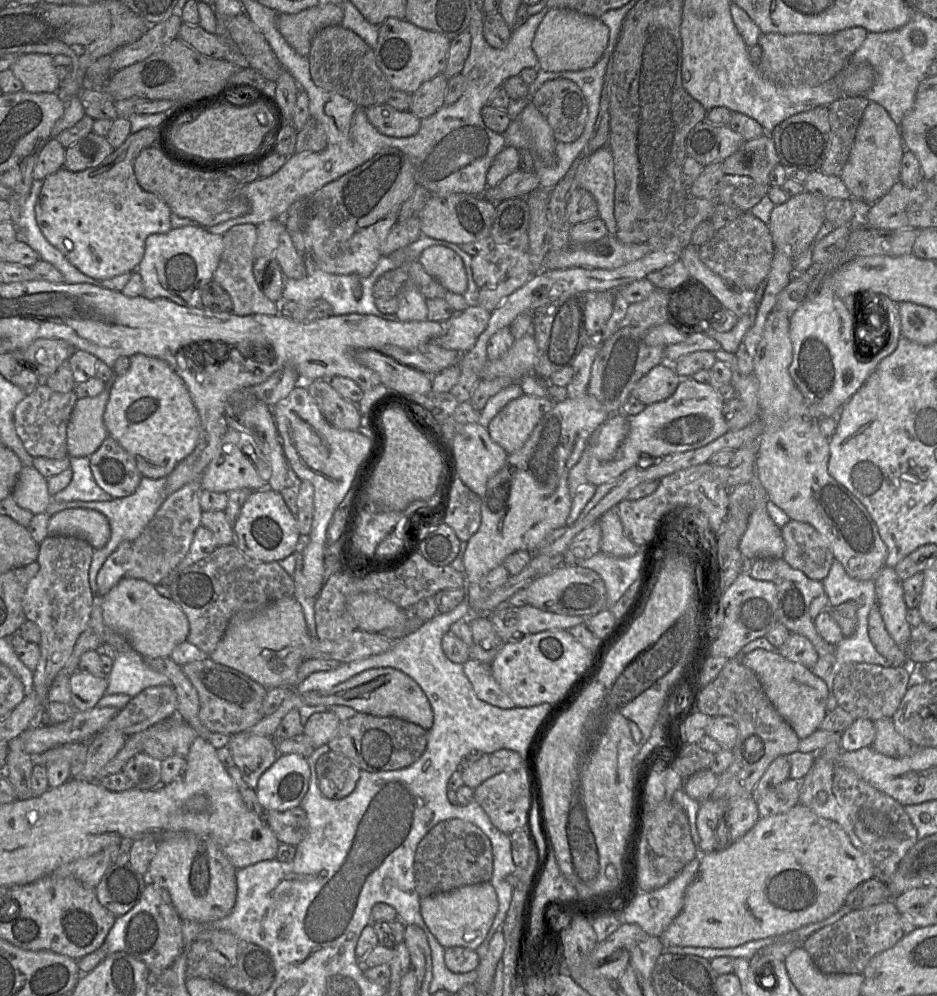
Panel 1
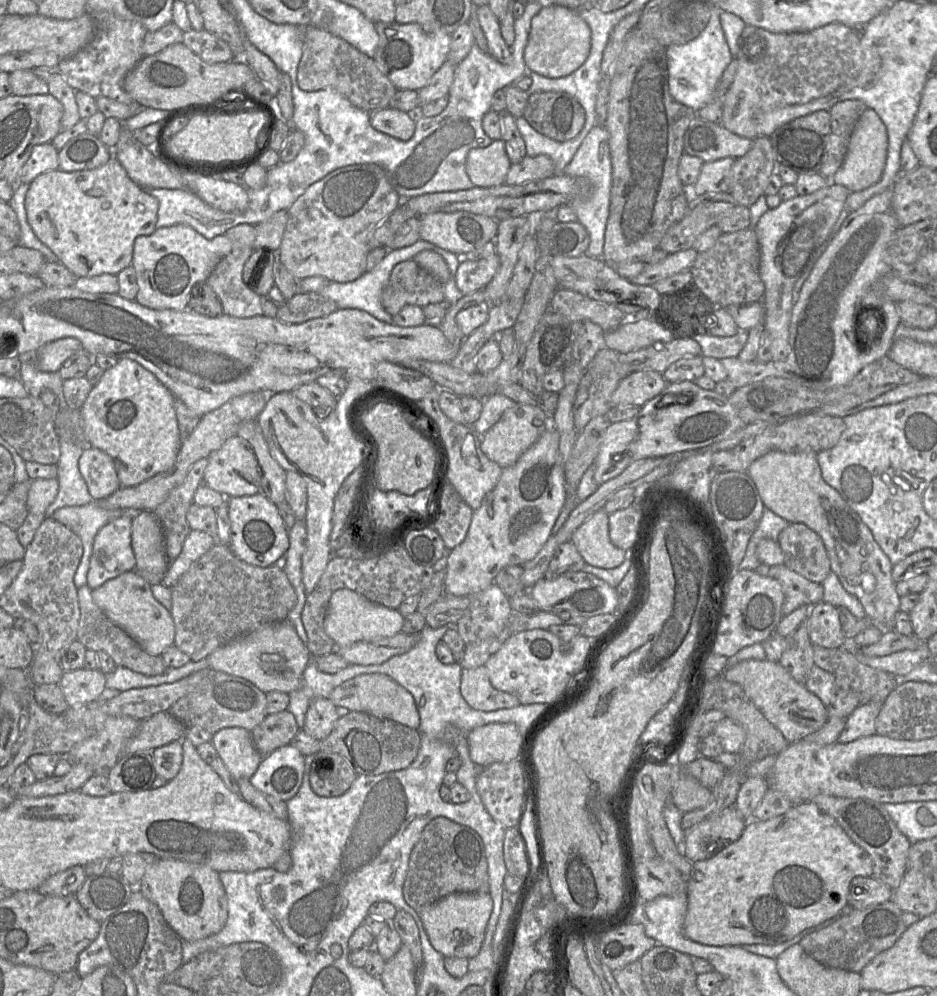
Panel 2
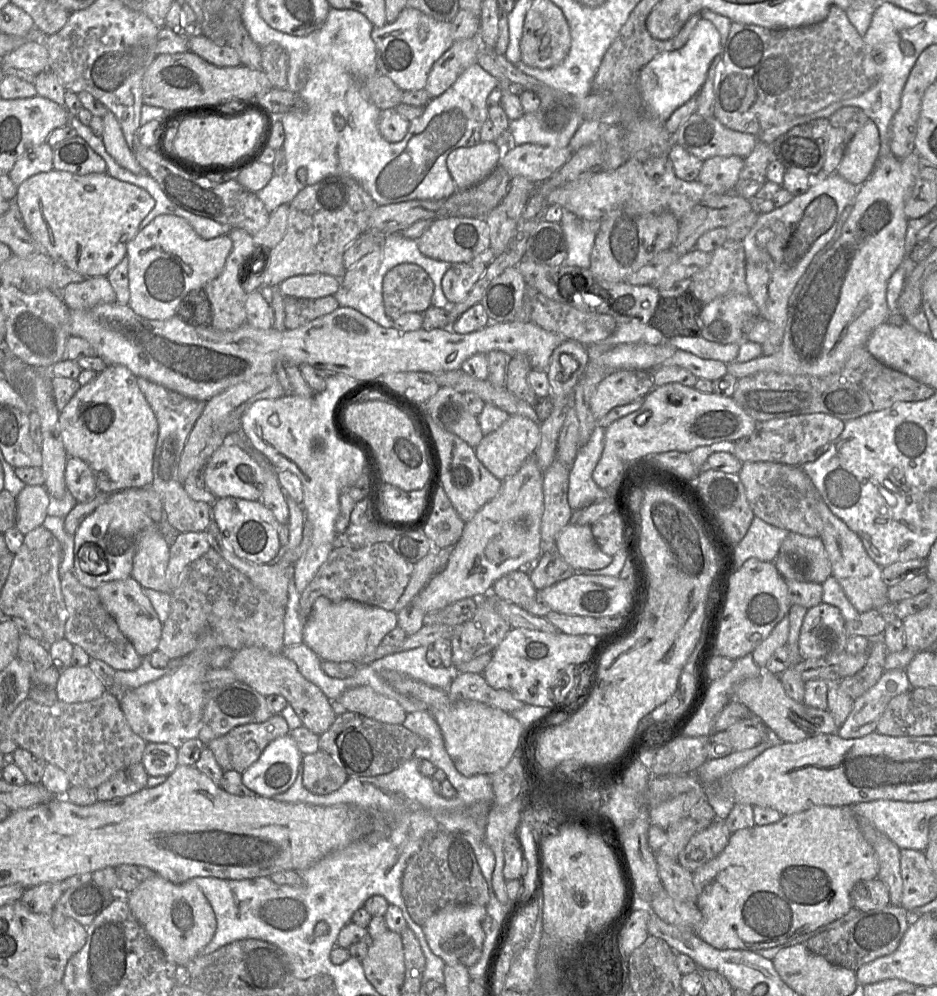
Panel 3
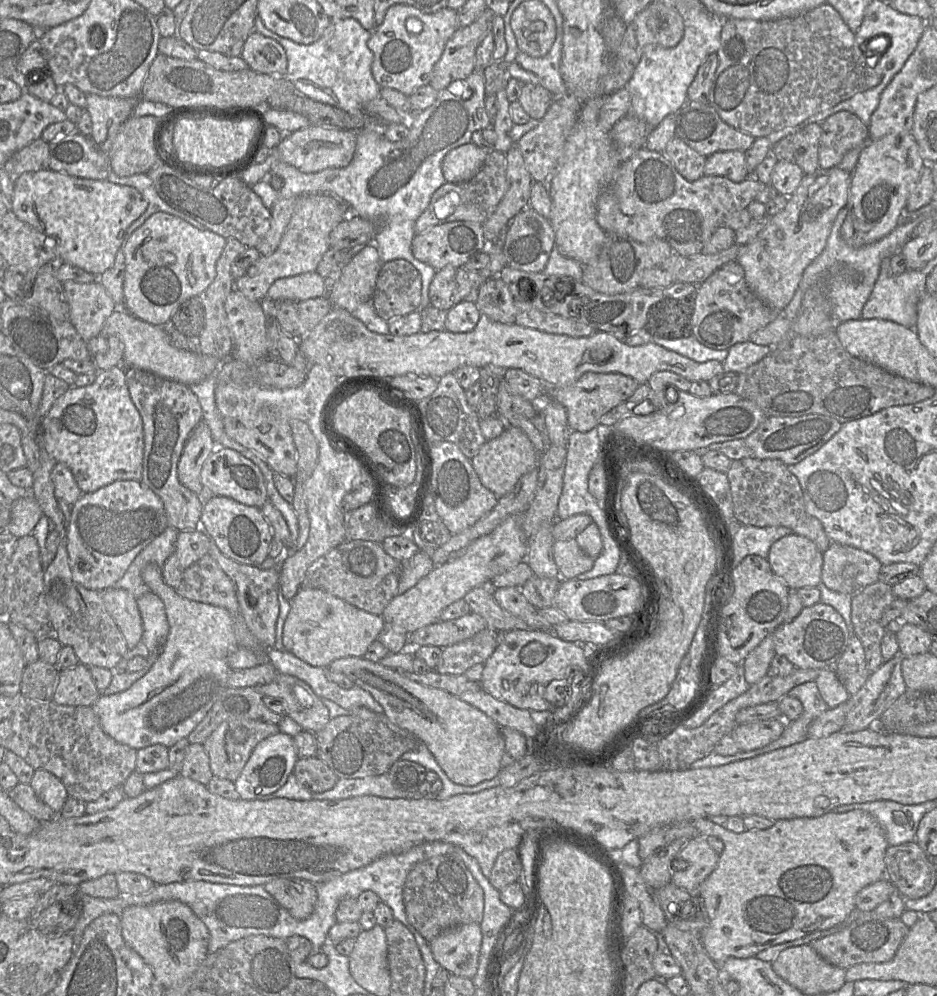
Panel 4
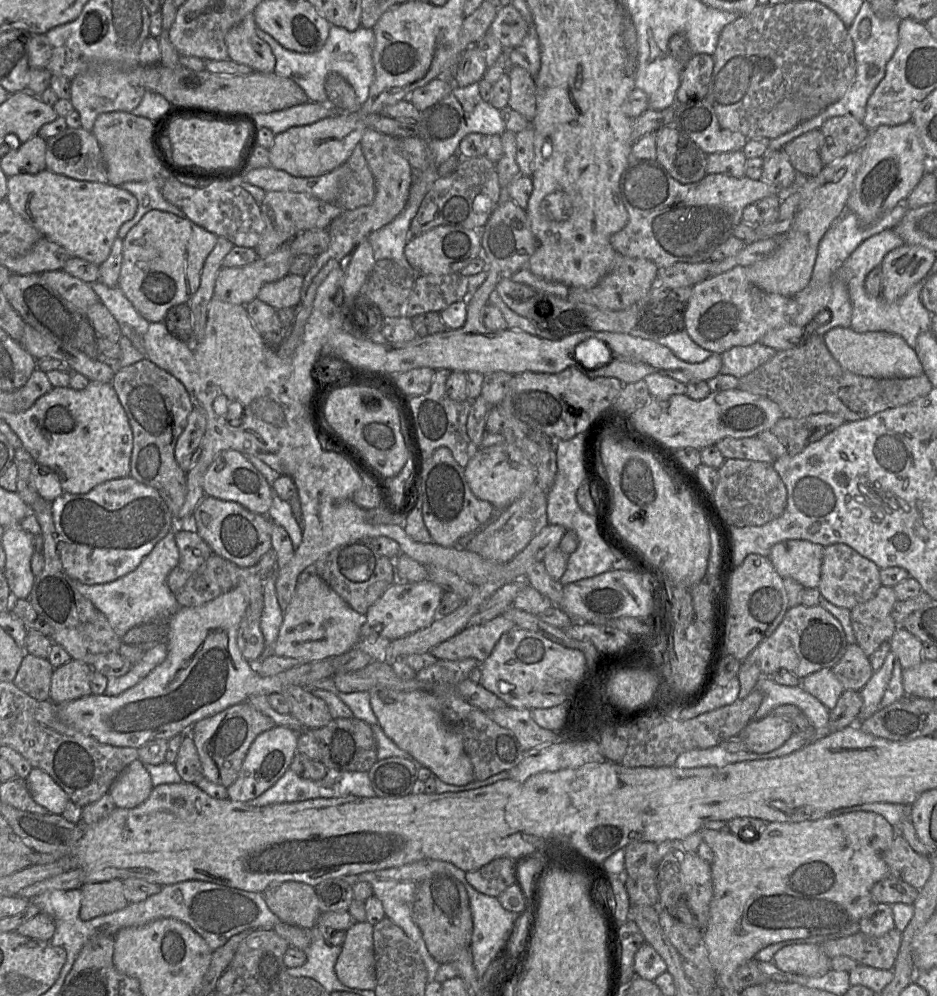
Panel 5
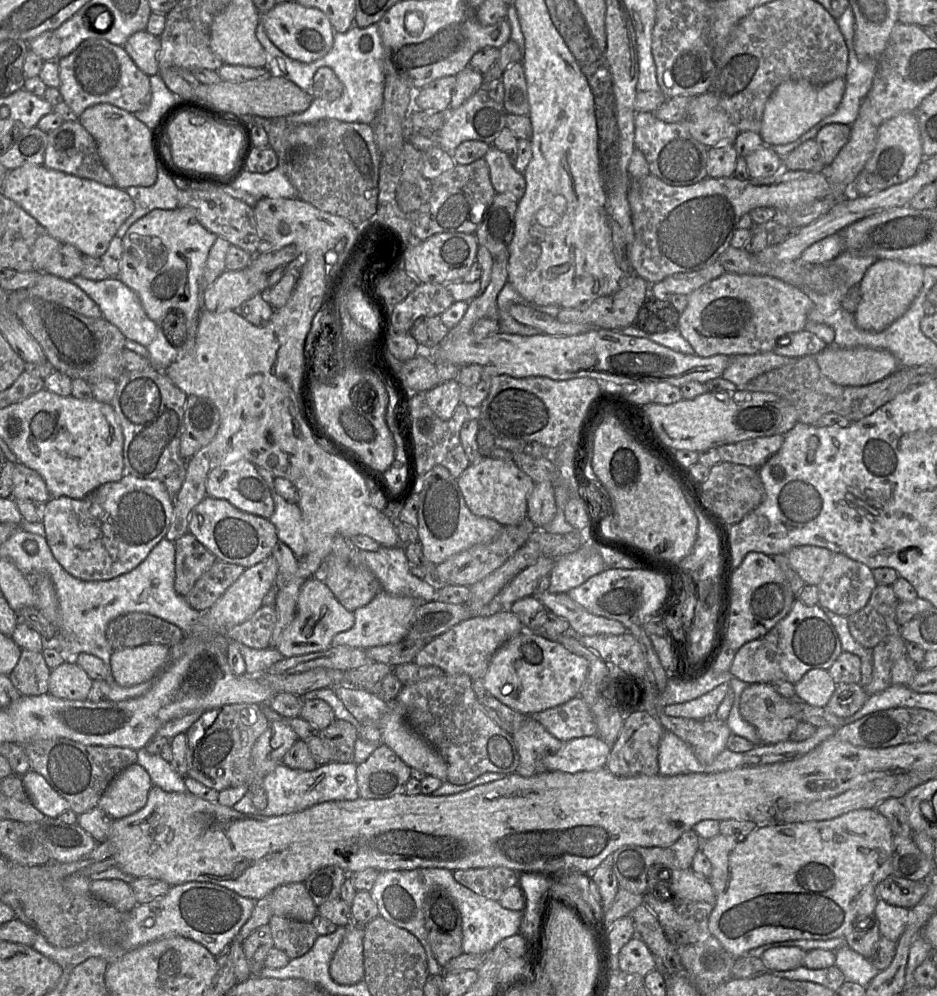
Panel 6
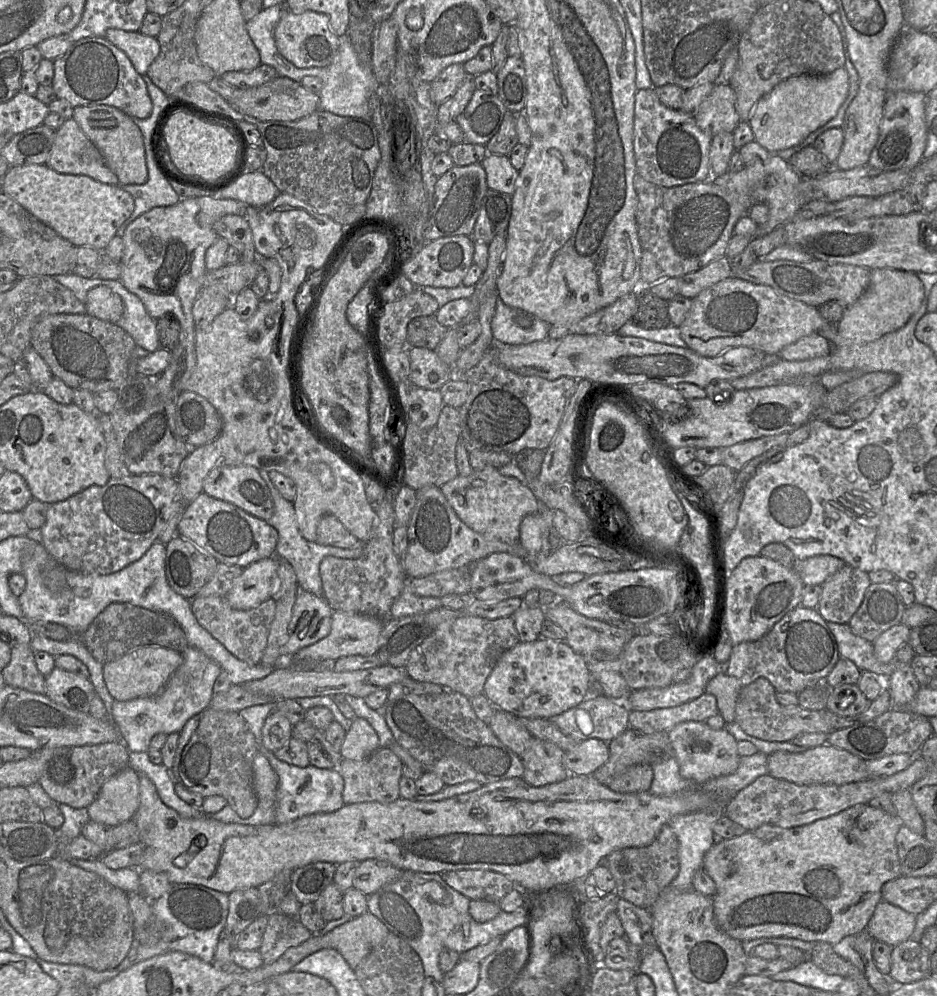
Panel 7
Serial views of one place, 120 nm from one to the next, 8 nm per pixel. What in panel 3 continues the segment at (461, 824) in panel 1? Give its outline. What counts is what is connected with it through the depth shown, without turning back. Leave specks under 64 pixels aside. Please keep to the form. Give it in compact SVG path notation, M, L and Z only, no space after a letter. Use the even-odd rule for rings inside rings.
M445 832L429 834L419 851L408 860L401 894L410 917L420 926L449 904L486 906L489 902L487 882L472 846L462 837Z

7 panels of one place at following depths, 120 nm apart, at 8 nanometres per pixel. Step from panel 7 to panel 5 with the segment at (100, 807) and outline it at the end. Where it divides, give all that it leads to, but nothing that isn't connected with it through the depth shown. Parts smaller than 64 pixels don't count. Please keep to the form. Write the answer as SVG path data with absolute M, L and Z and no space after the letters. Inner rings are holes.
M135 760L116 778L108 794L116 807L135 808L148 799L153 787L150 773L140 760Z

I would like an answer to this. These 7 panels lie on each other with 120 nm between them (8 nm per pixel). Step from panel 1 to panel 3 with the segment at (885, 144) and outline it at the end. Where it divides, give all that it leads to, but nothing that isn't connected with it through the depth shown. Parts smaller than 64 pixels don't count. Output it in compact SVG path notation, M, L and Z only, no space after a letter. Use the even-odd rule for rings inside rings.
M868 119L848 143L836 173L855 186L862 185L873 171L879 150L878 128Z

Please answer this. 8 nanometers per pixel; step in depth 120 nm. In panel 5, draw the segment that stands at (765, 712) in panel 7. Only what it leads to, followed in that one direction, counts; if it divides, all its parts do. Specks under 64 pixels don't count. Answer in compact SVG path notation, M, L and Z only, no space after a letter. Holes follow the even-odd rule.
M770 713L761 719L750 720L739 736L745 743L747 751L767 753L780 747L792 734L789 720Z

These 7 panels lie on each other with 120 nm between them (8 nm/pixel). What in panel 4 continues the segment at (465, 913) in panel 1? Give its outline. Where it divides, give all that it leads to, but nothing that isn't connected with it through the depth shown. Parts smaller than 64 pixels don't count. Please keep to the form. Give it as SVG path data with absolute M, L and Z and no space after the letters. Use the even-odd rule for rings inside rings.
M480 923L463 924L429 942L434 959L450 974L472 979L477 973L482 942Z

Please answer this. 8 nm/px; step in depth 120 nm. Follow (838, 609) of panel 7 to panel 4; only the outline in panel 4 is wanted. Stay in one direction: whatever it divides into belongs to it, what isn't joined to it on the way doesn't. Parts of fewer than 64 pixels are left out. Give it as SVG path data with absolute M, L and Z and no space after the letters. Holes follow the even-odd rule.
M831 542L823 553L821 582L832 591L854 595L879 581L881 568L882 564L872 554Z

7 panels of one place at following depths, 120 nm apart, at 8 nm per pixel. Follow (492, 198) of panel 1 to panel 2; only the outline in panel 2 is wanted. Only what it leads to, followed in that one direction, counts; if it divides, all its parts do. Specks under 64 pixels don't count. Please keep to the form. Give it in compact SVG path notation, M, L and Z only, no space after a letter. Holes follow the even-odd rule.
M526 155L520 162L511 163L504 183L522 184L540 180L556 174L553 161L546 155Z

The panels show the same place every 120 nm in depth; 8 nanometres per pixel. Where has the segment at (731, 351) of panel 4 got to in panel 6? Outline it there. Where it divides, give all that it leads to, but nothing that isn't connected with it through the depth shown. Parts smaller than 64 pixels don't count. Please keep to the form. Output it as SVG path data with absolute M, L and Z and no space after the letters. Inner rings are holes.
M773 351L753 355L735 355L731 357L729 366L722 377L736 386L743 386L752 379L796 359L777 355Z

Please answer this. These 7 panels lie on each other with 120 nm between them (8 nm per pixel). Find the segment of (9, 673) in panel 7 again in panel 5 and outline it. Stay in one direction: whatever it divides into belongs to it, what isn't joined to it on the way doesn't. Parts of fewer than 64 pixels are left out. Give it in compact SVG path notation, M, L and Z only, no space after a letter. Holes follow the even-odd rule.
M25 653L13 683L38 701L49 700L54 669L48 659Z

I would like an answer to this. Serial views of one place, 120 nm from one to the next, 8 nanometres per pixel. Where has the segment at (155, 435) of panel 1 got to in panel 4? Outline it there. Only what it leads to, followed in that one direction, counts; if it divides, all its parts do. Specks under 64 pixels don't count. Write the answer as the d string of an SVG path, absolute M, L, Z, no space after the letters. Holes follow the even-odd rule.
M117 365L96 371L91 384L70 386L41 418L46 451L57 463L63 463L71 470L83 494L118 480L141 480L143 425L129 394L125 368Z

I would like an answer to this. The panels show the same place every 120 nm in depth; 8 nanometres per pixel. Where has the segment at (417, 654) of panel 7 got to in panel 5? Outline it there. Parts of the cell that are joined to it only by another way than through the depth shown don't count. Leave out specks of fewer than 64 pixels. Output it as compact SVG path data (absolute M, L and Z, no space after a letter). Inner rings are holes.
M500 615L484 624L466 627L429 652L438 660L474 658L481 664L490 656L500 638L515 627L512 620Z

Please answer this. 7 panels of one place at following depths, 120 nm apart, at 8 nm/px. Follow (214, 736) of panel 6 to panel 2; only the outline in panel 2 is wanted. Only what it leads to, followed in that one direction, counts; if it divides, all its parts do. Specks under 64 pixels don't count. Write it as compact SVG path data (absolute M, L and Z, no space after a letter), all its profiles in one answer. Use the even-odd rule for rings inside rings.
M287 710L268 714L251 732L252 741L262 757L290 744L300 728L294 715Z

